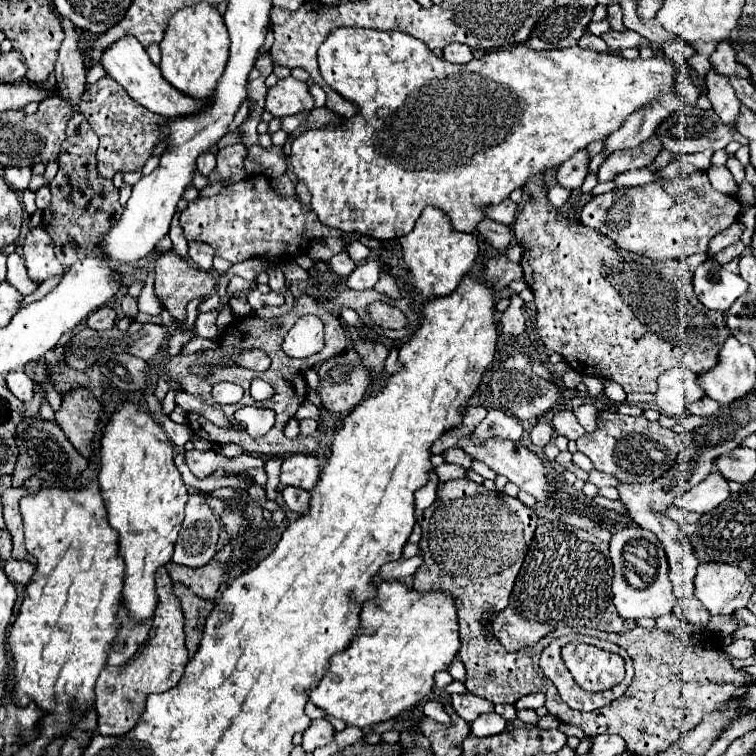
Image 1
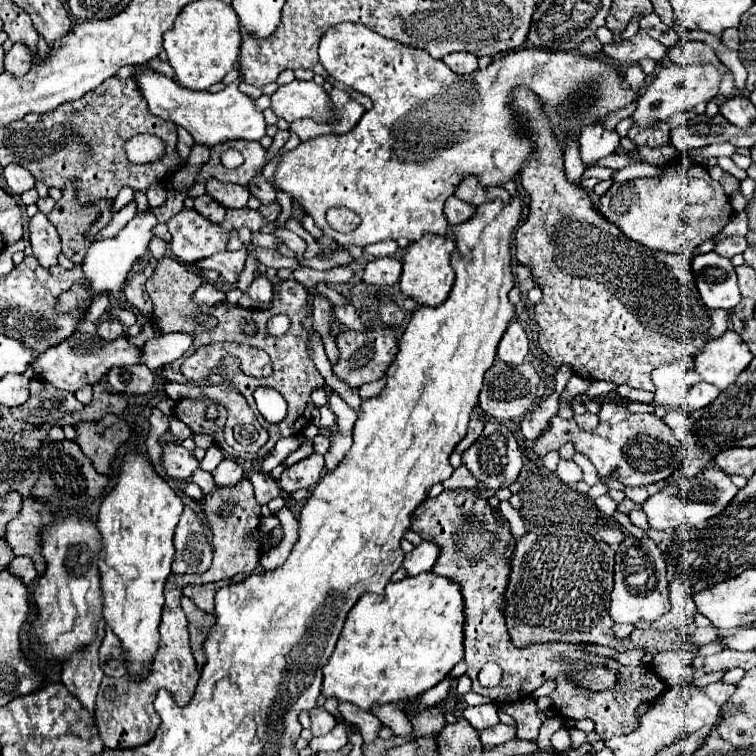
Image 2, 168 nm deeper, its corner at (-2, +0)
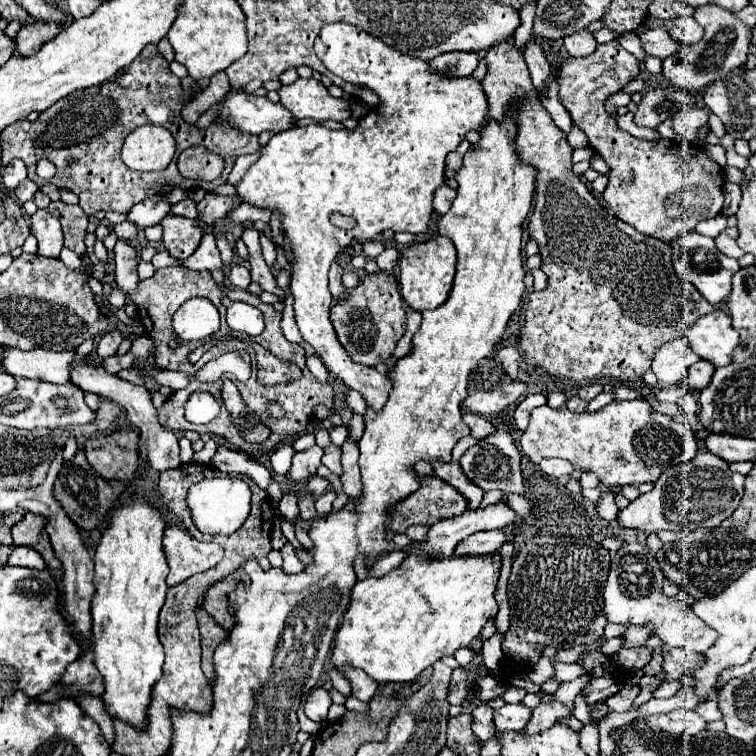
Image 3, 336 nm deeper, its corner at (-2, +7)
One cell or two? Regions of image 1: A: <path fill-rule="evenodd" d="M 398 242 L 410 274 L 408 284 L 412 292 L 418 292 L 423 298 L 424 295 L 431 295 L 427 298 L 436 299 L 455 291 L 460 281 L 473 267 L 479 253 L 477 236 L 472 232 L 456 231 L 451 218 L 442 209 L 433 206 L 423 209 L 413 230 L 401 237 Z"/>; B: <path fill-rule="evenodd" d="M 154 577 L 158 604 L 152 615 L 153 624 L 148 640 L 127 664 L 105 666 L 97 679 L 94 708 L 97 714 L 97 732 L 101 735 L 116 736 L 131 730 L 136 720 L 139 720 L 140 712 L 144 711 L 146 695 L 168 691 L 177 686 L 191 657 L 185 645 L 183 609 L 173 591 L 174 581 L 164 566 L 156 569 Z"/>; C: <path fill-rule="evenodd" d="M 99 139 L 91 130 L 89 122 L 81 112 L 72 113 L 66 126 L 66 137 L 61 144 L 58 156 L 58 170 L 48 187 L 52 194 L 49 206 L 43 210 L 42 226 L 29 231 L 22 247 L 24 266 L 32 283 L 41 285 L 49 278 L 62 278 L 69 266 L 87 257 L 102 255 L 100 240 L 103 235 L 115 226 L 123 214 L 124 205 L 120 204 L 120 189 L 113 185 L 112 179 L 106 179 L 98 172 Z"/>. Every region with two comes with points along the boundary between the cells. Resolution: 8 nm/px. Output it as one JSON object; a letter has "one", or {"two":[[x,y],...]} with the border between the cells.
{"A":"one","B":"one","C":{"two":[[42,225],[51,239],[56,259],[65,270]]}}

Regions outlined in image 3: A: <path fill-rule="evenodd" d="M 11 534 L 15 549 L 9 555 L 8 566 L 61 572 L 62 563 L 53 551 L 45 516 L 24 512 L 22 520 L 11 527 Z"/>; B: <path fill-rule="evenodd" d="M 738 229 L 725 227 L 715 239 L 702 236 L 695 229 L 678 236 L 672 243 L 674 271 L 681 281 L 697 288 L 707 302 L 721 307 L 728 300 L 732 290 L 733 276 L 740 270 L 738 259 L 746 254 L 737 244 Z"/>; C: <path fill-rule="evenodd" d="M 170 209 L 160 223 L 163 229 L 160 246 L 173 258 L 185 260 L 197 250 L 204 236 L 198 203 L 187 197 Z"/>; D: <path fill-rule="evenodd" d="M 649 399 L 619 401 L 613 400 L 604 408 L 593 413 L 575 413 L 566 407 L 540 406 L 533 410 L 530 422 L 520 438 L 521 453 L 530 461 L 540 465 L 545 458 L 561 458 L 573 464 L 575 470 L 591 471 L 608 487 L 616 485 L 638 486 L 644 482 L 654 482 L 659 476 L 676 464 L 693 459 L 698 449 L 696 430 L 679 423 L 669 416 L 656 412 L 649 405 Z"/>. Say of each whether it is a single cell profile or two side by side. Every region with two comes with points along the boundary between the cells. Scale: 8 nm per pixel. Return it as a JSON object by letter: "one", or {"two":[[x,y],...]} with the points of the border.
{"A":{"two":[[15,546],[28,545],[32,547],[42,558],[46,568]]},"B":{"two":[[714,239],[714,244],[719,250],[737,259]]},"C":{"two":[[169,214],[180,214],[199,221]]},"D":"one"}

